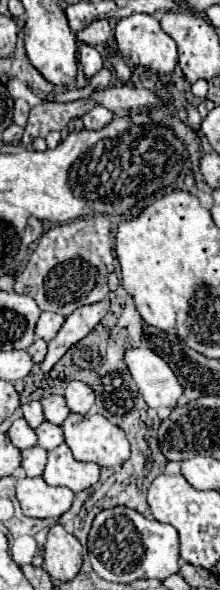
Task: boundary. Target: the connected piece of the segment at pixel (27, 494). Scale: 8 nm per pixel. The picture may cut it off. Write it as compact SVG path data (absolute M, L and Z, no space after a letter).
M24 477L16 483L16 499L26 517L58 519L70 509L74 493L68 487L50 487L42 477Z

